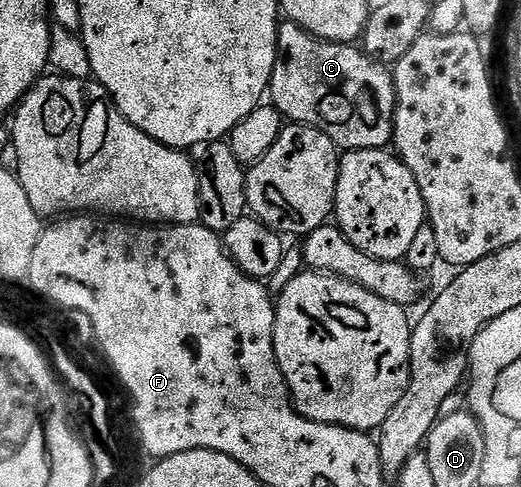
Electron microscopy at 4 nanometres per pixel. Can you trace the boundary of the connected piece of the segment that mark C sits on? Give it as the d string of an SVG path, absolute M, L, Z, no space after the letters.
M279 23L278 57L272 70L268 96L273 107L282 113L287 121L307 124L320 129L339 149L368 150L385 149L394 138L394 78L391 69L377 60L370 59L361 47L354 44L330 44L318 40L305 32L298 24Z

